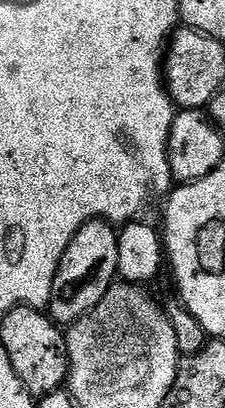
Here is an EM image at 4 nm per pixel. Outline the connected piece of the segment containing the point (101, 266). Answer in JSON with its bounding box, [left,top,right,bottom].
[48,220,119,326]

